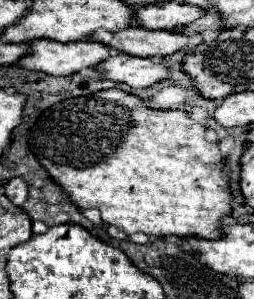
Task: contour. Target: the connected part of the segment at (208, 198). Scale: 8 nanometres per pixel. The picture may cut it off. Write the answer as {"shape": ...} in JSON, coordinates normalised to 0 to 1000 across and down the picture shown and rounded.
{"shape":[[[472,294],[394,301],[378,314],[315,321],[315,328],[268,328],[268,334],[244,334],[244,341],[213,348],[189,368],[173,368],[150,388],[142,415],[118,428],[110,482],[118,482],[118,502],[134,508],[134,522],[150,528],[150,542],[189,569],[197,595],[276,656],[276,669],[307,696],[386,696],[409,749],[441,749],[441,756],[472,763],[480,776],[496,776],[504,789],[535,783],[535,776],[567,776],[583,789],[614,789],[614,796],[630,796],[630,789],[850,796],[850,789],[866,789],[866,736],[906,716],[913,649],[898,635],[898,562],[882,548],[882,528],[866,515],[858,482],[811,468],[811,428],[780,408],[748,408],[748,395],[717,368],[606,368],[606,361],[583,361],[583,355],[567,355],[567,334],[551,334],[528,314],[496,314]]]}

